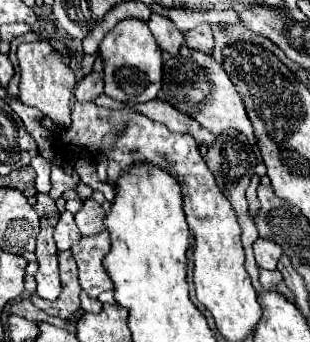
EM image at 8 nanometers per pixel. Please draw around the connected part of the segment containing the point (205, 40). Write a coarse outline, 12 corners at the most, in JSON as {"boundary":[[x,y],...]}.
{"boundary":[[209,24],[183,32],[189,48],[209,52],[213,32]]}

